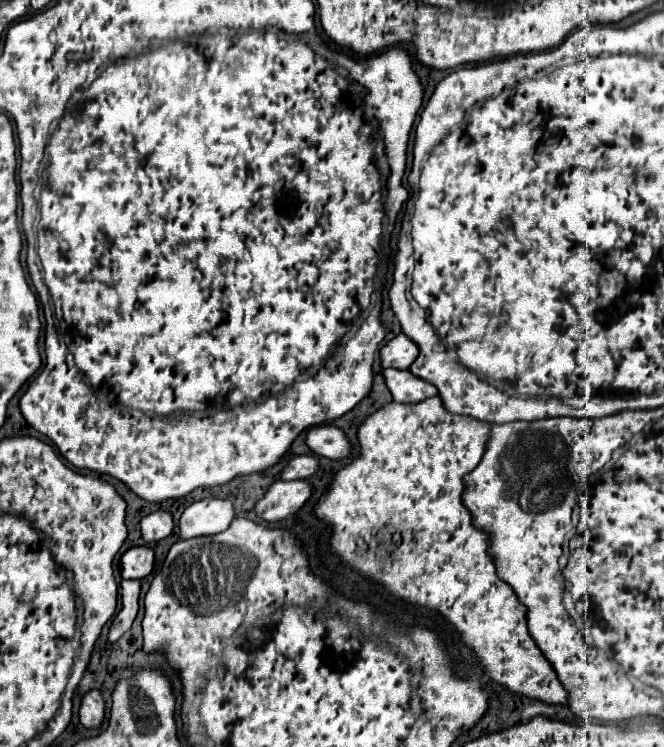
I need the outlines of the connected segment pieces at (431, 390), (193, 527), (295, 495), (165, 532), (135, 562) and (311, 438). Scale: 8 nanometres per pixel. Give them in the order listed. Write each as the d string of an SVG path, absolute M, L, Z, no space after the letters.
M387 368L387 370L383 370L383 378L385 378L385 384L395 402L413 404L413 402L421 402L421 400L437 394L435 386L413 376L409 370Z
M207 498L193 502L179 518L179 538L197 538L197 536L211 536L219 534L229 528L231 520L235 518L233 504L221 498Z
M277 480L267 488L263 498L255 502L253 510L261 520L275 522L295 514L309 500L309 496L311 496L311 486L305 480L295 480L295 482Z
M151 512L141 520L141 534L145 542L159 542L173 532L173 518L169 512Z
M133 546L121 556L121 576L141 580L153 570L155 554L147 546Z
M313 426L307 430L305 436L305 444L309 446L309 450L317 456L325 456L331 460L341 460L345 456L349 456L351 444L345 438L343 430L335 428L335 426Z

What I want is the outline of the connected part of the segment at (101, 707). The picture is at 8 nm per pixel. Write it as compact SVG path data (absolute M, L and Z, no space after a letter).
M89 690L81 698L81 708L79 708L79 720L87 728L95 728L103 722L105 714L105 702L101 698L99 690Z

